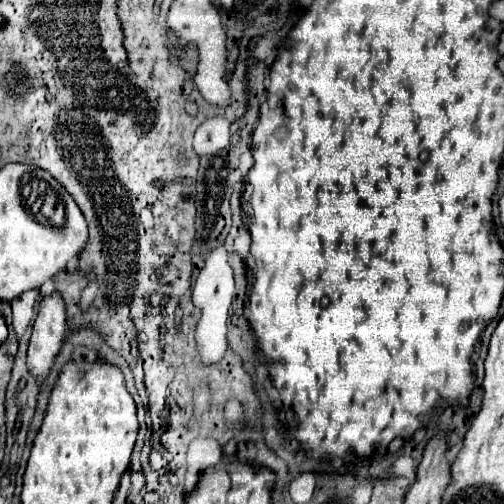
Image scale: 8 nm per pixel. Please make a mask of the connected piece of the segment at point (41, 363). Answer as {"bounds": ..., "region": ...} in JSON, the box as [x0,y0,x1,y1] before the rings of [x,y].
{"bounds":[28,294,66,382],"region":[[[54,294],[40,304],[38,318],[32,326],[32,338],[28,346],[28,370],[44,382],[52,370],[52,364],[66,338],[66,308],[64,300]]]}

